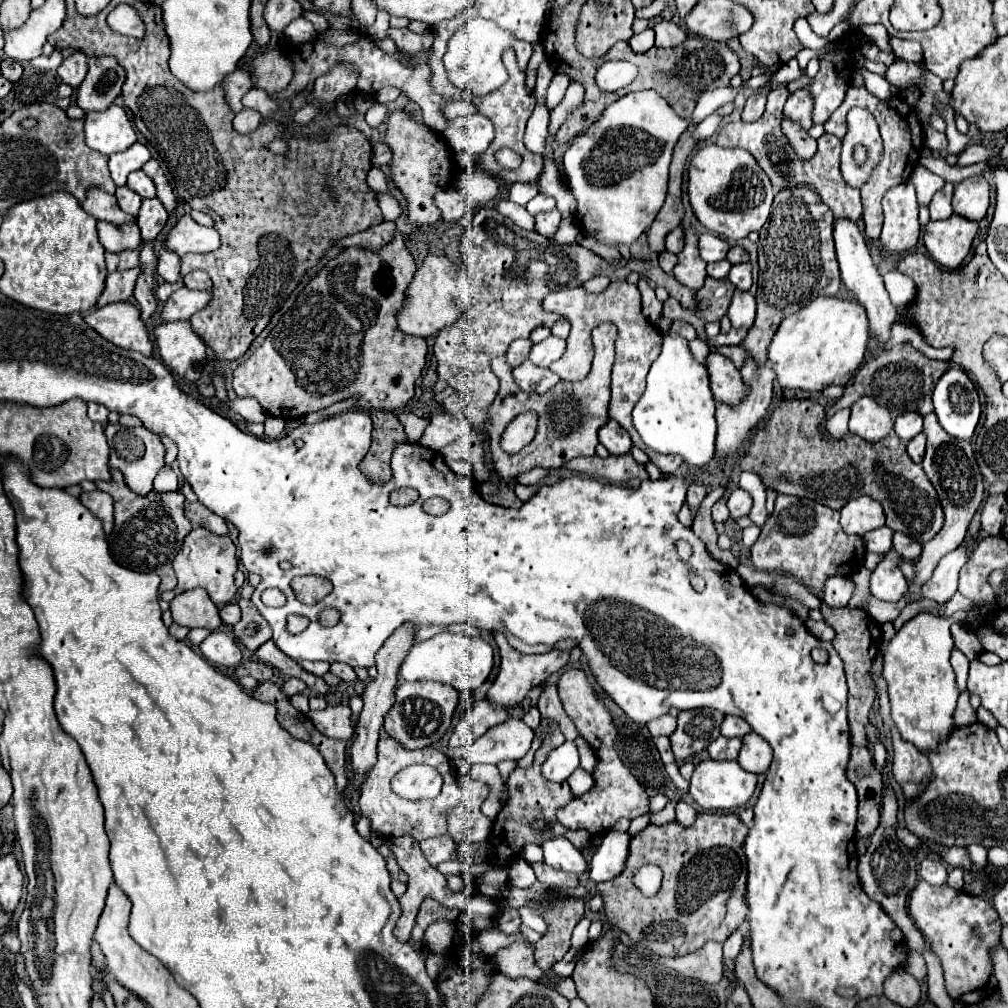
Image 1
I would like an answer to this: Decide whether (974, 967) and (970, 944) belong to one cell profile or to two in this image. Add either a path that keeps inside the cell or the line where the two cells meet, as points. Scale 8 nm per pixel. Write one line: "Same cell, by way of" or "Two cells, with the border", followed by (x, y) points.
Same cell, by way of (972, 960)

